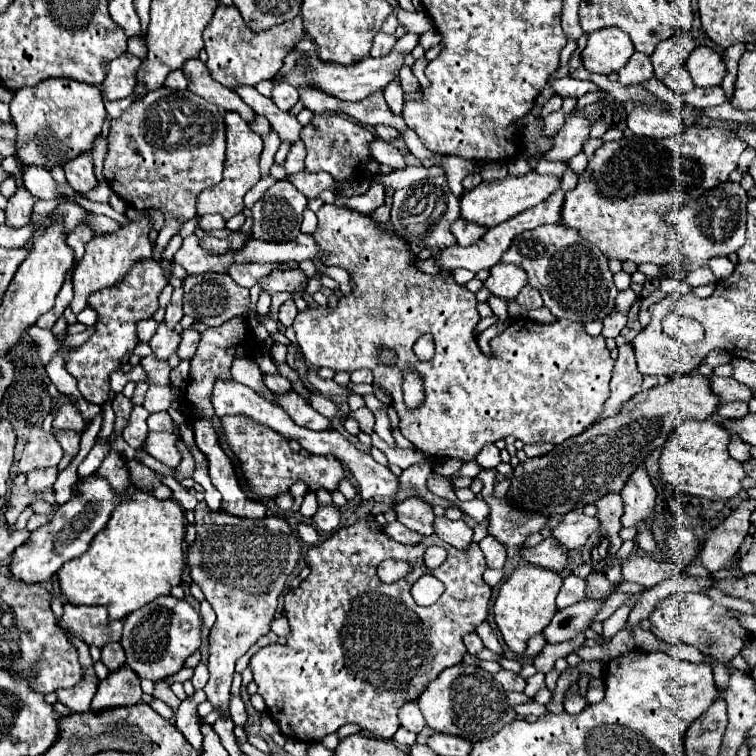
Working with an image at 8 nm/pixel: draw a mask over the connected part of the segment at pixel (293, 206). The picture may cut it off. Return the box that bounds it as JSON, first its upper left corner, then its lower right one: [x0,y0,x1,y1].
[252,179,306,243]

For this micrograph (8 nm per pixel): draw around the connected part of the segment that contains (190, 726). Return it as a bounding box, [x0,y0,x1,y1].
[176,691,206,753]

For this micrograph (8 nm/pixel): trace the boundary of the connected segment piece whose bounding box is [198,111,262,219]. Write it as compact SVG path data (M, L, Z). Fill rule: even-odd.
M232 111L224 113L224 123L226 123L226 161L224 161L224 179L214 185L204 189L198 195L198 215L206 213L220 213L224 219L234 217L244 209L244 195L260 181L260 153L262 153L262 137L250 129L250 125Z

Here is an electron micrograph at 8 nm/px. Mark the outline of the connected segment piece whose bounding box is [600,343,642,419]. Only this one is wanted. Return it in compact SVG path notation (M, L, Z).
M626 343L618 347L620 355L614 365L612 381L610 381L610 397L604 403L604 411L600 413L600 419L608 419L616 413L620 413L622 405L630 401L636 393L642 391L642 375L636 369L636 359L632 353L632 345Z

